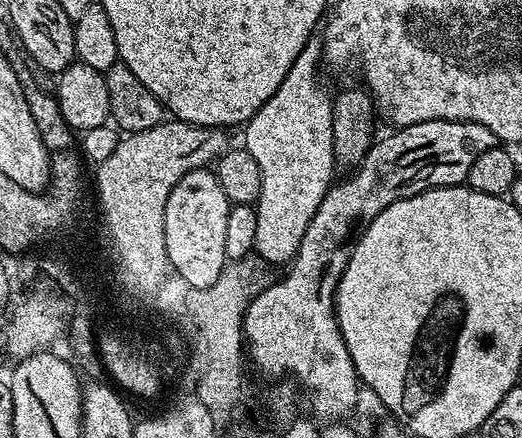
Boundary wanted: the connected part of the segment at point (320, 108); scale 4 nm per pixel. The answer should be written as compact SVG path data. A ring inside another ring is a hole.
M316 38L309 39L307 45L303 47L300 51L298 57L295 59L291 69L287 71L287 76L283 79L281 85L277 87L275 93L267 99L267 101L262 105L259 110L257 110L252 118L244 124L243 130L243 149L251 157L255 158L255 163L259 167L260 173L260 191L259 197L257 198L254 207L256 209L256 223L255 223L255 241L254 252L261 256L261 258L267 260L271 265L278 265L277 263L282 263L282 265L292 262L294 256L297 255L299 249L299 244L303 241L303 236L307 231L307 226L311 223L311 218L314 217L315 212L319 209L319 205L322 204L323 197L329 192L329 189L332 187L335 176L333 176L333 171L337 169L337 164L334 157L334 145L333 145L333 104L330 94L328 95L323 91L321 81L319 79L319 69L318 65L321 65L323 59L323 45L320 40Z

